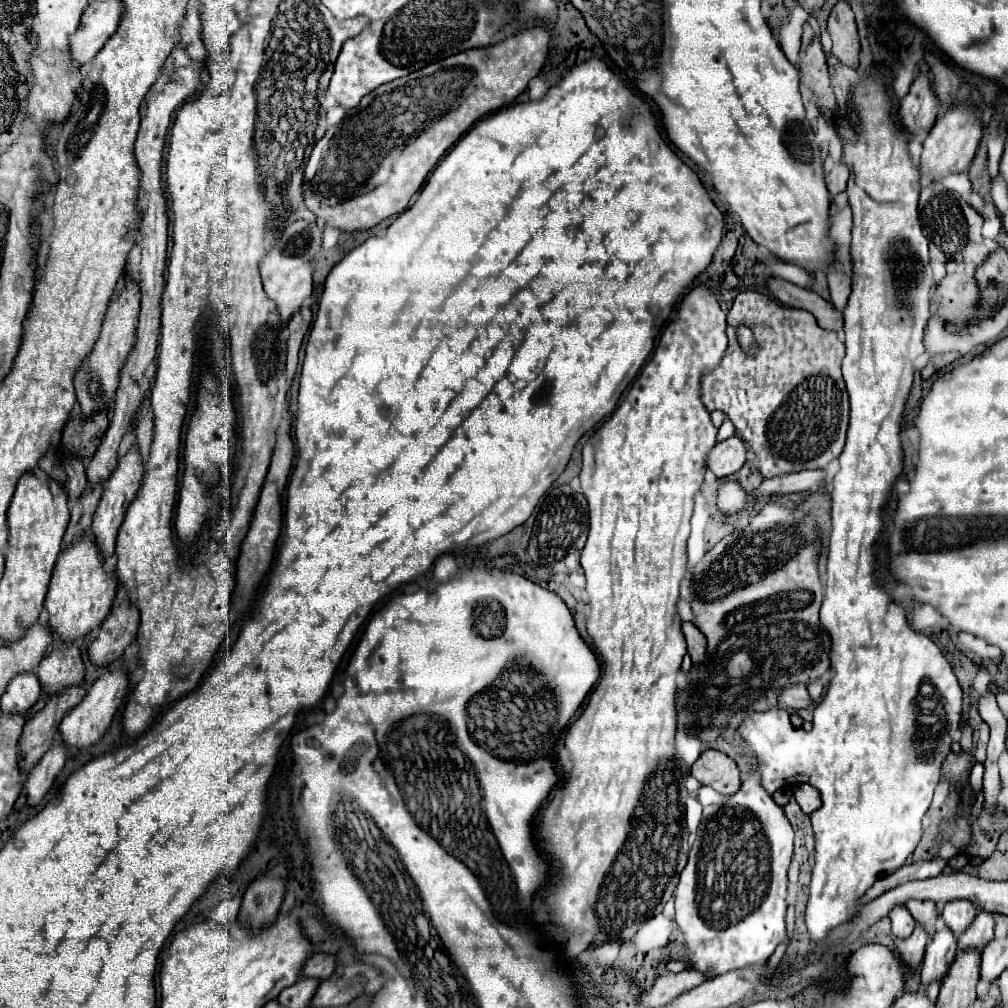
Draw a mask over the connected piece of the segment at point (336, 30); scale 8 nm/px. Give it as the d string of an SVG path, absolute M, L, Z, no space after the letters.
M333 16L333 22L325 22L327 29L329 29L329 37L331 37L331 63L327 65L327 69L323 71L325 73L333 73L333 65L337 60L337 57L342 49L343 43L355 35L358 35L362 29L369 23L369 20L364 16L358 16L353 19L338 21Z

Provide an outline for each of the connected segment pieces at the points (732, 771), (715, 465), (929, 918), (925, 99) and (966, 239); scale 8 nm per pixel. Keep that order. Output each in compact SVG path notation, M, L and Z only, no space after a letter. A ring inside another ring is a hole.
M707 749L699 755L691 767L691 775L701 785L709 785L723 795L733 795L741 787L737 763L729 755L715 749Z
M737 435L717 443L707 461L707 469L715 473L715 477L729 477L737 473L745 463L745 441Z
M913 899L913 901L909 901L905 907L907 907L909 913L913 915L913 919L915 919L917 923L921 923L921 925L927 929L927 933L931 933L931 937L933 937L933 933L935 933L935 923L937 923L937 917L939 917L937 905L935 905L933 901L917 901L917 899Z
M925 77L915 79L909 93L901 99L899 121L911 135L925 133L933 127L939 111L939 99Z
M935 189L931 197L927 197L923 191L923 197L919 199L919 217L921 217L925 235L939 249L943 259L969 263L973 265L973 269L977 269L989 257L989 249L985 249L983 237L981 237L983 217L969 203L959 201L951 193L943 193L939 189Z

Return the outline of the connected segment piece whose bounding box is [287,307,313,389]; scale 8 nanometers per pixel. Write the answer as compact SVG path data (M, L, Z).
M301 307L289 321L291 335L289 335L289 341L287 341L287 389L291 389L293 375L295 375L295 369L297 369L297 355L299 355L303 337L307 333L309 325L311 325L311 319L313 319L311 309Z

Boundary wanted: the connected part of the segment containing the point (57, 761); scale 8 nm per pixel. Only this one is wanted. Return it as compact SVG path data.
M57 741L51 751L47 751L43 755L43 759L29 771L29 777L25 781L25 789L27 789L27 805L35 807L41 803L41 799L45 797L45 793L51 789L55 777L59 775L59 771L63 769L65 763L65 745L61 741Z

